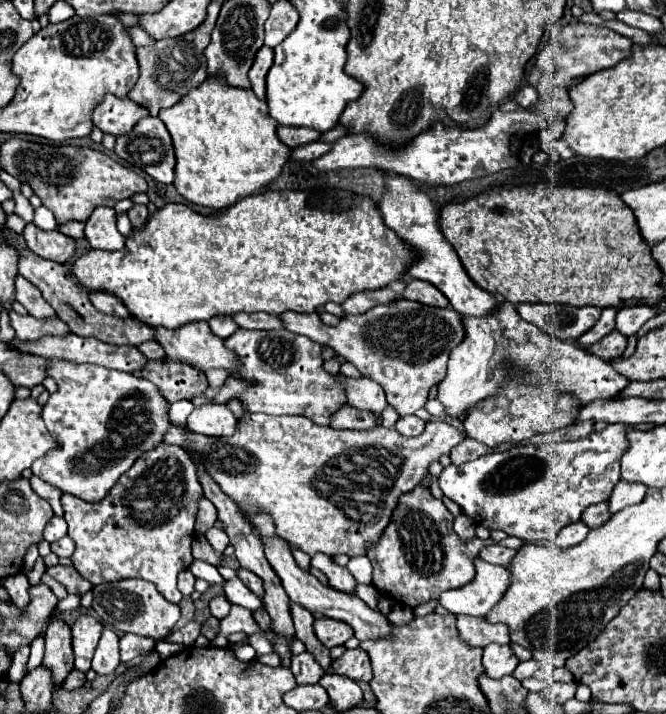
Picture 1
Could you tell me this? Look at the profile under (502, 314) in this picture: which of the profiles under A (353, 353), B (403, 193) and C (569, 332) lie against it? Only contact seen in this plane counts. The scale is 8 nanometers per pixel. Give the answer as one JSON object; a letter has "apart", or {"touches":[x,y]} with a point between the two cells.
{"A":{"touches":[453,349]},"B":{"touches":[482,316]},"C":{"touches":[540,328]}}

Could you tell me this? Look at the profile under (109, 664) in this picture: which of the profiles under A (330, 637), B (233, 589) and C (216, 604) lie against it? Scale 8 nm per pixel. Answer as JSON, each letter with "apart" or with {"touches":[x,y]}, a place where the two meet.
{"A":"apart","B":"apart","C":"apart"}

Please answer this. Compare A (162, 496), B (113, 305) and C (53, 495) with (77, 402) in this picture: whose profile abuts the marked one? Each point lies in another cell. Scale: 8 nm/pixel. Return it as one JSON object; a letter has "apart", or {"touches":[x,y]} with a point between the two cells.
{"A":{"touches":[115,483]},"B":"apart","C":{"touches":[49,483]}}

